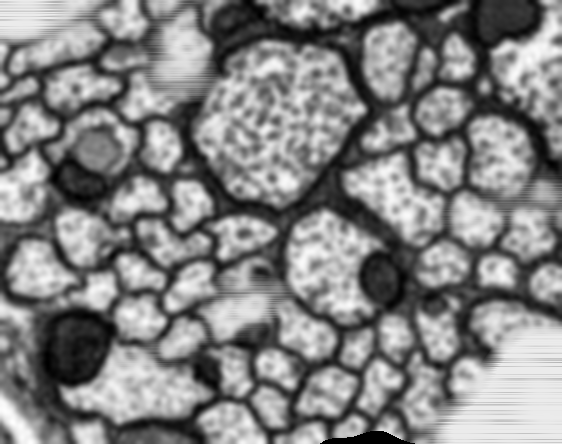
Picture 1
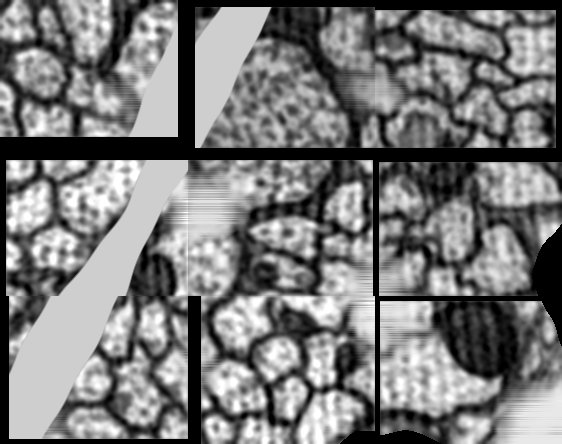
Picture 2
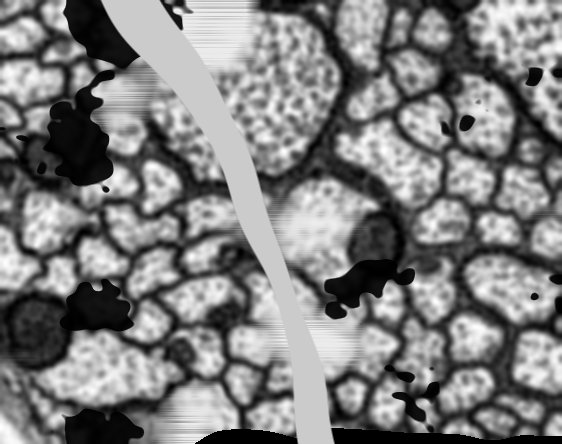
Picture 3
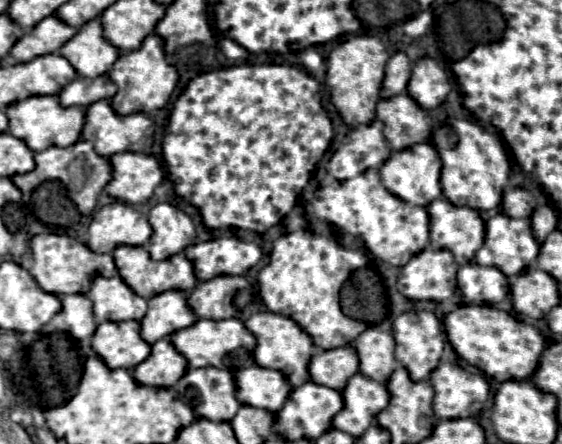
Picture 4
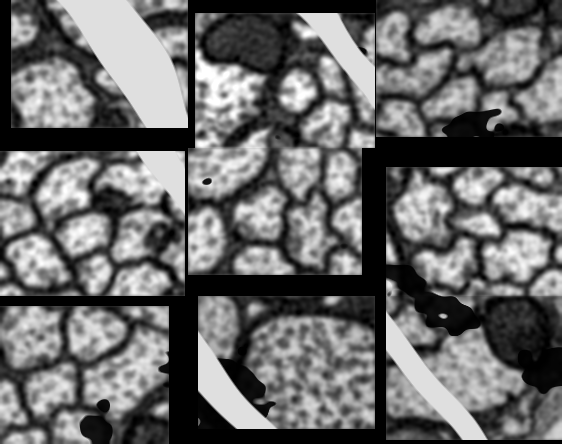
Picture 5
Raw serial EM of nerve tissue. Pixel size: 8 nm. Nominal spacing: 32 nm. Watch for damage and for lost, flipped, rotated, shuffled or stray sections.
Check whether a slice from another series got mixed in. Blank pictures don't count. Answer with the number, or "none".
none

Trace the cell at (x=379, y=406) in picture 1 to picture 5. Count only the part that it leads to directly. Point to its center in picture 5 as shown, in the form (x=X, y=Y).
(x=354, y=221)

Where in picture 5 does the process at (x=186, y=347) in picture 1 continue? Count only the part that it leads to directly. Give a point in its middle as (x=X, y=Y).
(x=409, y=328)

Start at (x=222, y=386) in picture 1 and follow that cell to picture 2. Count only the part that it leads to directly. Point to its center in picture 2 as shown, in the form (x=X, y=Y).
(x=322, y=349)

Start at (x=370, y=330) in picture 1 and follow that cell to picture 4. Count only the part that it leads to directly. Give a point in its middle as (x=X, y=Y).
(x=330, y=369)

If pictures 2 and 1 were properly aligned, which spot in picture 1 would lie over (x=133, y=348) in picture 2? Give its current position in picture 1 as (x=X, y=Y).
(x=420, y=354)

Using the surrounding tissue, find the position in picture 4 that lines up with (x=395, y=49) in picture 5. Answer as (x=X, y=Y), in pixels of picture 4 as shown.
(x=164, y=244)

